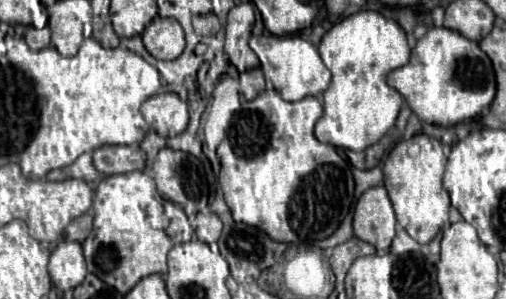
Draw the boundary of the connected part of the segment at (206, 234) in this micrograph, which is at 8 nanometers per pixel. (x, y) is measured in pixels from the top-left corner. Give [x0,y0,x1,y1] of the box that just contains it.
[196,212,222,244]

